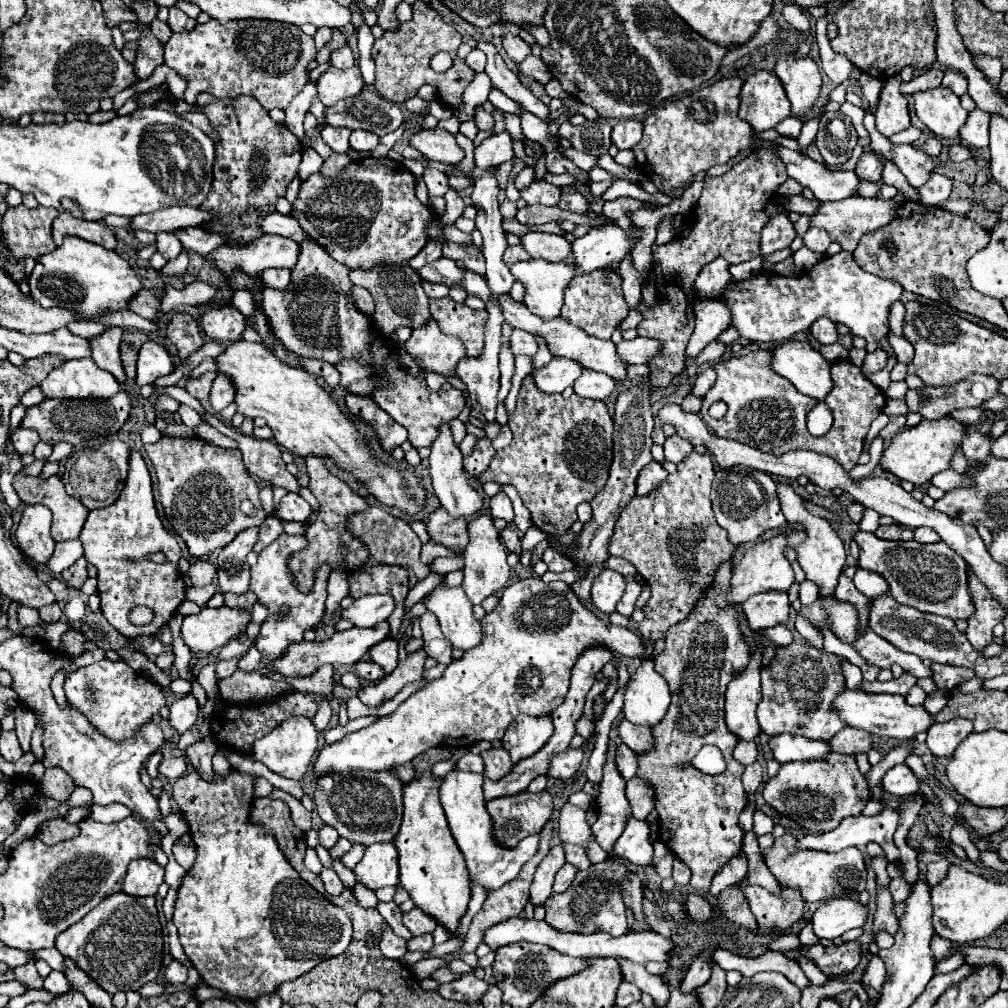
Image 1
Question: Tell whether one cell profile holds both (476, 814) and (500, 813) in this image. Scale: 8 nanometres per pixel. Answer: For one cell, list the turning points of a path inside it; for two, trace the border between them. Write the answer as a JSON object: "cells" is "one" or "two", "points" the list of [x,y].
{"cells":"two","points":[[486,801],[486,809],[492,820],[493,840],[499,846],[513,849],[527,836],[540,834]]}

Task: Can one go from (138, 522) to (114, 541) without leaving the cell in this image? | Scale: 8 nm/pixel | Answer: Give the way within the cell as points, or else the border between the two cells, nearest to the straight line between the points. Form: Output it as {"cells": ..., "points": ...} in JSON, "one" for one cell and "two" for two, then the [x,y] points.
{"cells":"one","points":[[124,527]]}

